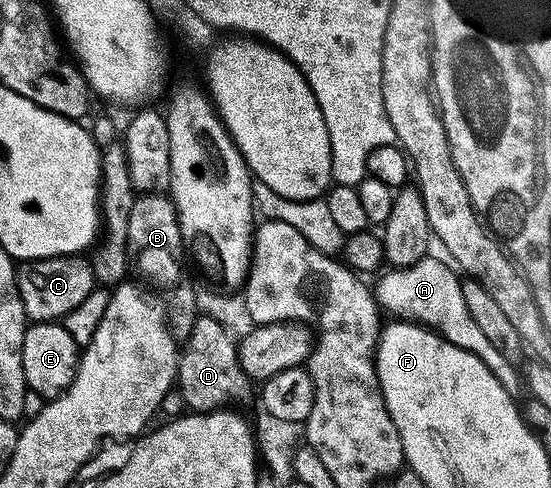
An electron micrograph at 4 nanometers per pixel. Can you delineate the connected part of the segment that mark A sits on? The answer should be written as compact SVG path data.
M429 255L422 262L416 263L415 266L408 266L406 269L396 269L395 271L388 272L390 274L379 283L378 289L376 285L376 296L379 306L389 316L390 313L394 316L391 318L401 319L406 323L417 323L427 329L432 329L448 343L452 343L456 347L460 347L464 351L476 355L476 359L483 361L494 372L496 379L500 379L500 383L504 383L504 391L508 391L508 395L512 395L516 399L521 398L522 389L524 393L523 374L522 377L518 374L517 367L510 362L513 360L507 354L502 353L500 347L496 347L496 343L489 341L488 335L484 335L484 331L480 331L480 327L476 324L476 319L472 319L472 315L468 311L468 303L464 303L463 278L453 268L450 270L444 262L437 261L435 257L434 255Z

